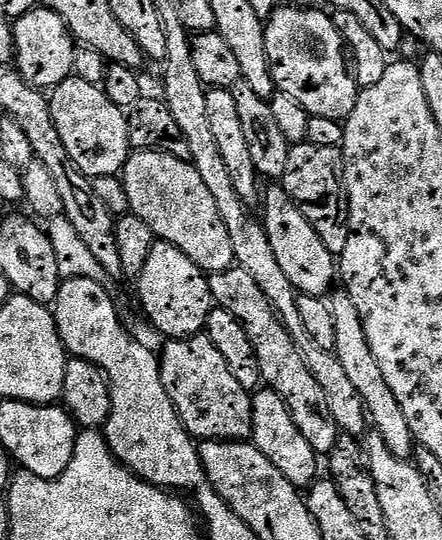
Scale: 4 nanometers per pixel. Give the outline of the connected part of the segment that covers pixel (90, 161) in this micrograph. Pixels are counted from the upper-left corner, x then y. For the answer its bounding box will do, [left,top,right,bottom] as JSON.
[49,77,133,180]

